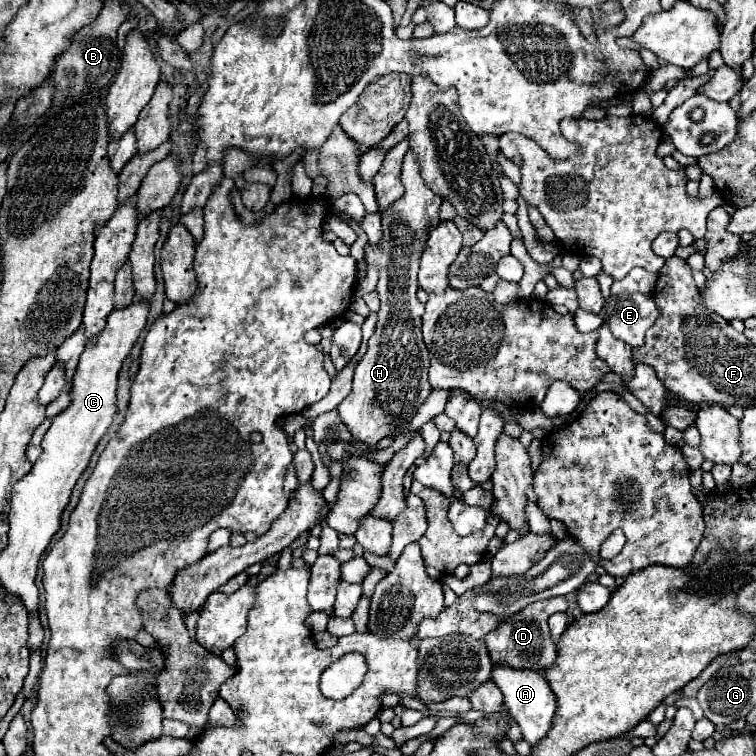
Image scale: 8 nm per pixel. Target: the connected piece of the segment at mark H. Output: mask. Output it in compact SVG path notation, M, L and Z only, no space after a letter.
M408 139L400 141L394 149L390 149L386 153L384 163L382 163L378 175L374 177L374 193L378 197L378 207L380 207L380 211L386 211L386 213L382 213L384 235L382 235L382 241L378 245L368 243L364 247L364 261L374 265L378 269L378 273L380 273L380 281L378 281L376 291L380 295L382 305L380 305L380 311L378 311L376 331L368 341L368 351L356 365L352 393L338 405L338 417L342 419L342 423L348 427L348 431L354 437L358 437L360 441L366 441L366 443L378 443L380 439L392 435L396 431L398 423L402 423L406 419L412 419L416 415L418 407L424 403L424 397L430 393L430 383L428 383L428 365L430 365L430 361L428 361L428 349L426 349L426 345L422 341L422 329L420 329L422 327L424 305L416 299L416 289L418 289L416 275L418 275L420 255L422 255L422 249L426 245L426 237L430 235L430 229L434 229L434 225L438 223L438 211L440 211L442 199L438 195L434 195L424 185L424 181L420 177L420 171L418 171L418 161L414 159L414 155L410 151L408 153L406 151L408 151Z

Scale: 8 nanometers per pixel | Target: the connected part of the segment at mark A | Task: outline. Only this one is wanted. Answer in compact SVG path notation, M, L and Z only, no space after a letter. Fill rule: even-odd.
M494 665L494 669L492 669L492 681L502 691L506 711L520 725L524 741L528 741L530 745L536 745L548 733L552 717L554 717L554 711L556 711L554 693L548 687L548 683L542 677L542 673L534 673L530 669L510 669L508 665Z

